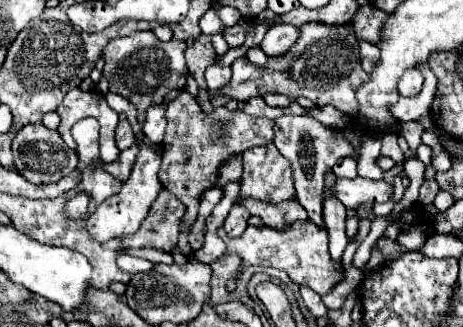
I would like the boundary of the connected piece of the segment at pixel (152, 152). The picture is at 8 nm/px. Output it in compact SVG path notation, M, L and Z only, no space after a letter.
M137 141L137 147L139 147L139 153L137 153L133 171L131 171L129 179L123 183L121 191L113 197L105 199L95 209L95 213L91 213L89 219L87 219L87 229L89 229L91 237L99 243L135 233L139 229L139 225L143 223L143 219L147 217L151 203L157 199L159 191L163 189L163 185L159 181L159 169L161 169L161 161L163 161L161 145L151 145L151 143L145 143L145 141Z

